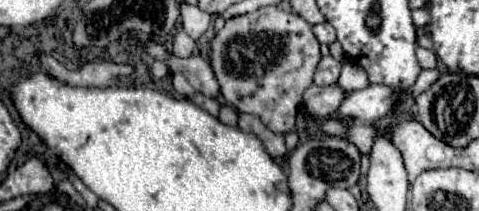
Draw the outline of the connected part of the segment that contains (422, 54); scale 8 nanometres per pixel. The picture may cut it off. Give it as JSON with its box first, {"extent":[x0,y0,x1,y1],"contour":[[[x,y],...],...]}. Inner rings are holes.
{"extent":[416,48,436,68],"contour":[[[416,48],[416,58],[420,68],[436,68],[436,54],[432,50],[424,50],[424,48]]]}

